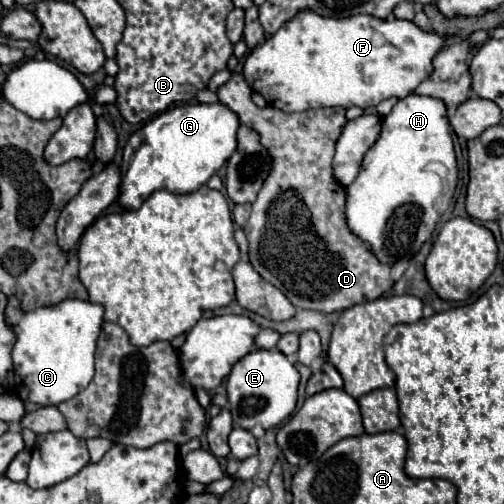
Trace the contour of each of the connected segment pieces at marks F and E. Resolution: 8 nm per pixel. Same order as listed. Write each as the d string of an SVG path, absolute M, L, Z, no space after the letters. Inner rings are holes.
M300 11L294 19L286 21L276 35L260 43L246 55L244 79L258 91L268 105L290 111L306 111L318 107L376 107L388 97L408 97L430 73L432 57L444 47L438 33L426 33L412 21L402 19L376 19L372 15L352 15L346 19L320 17L314 11Z
M252 349L244 359L240 359L232 367L232 373L228 375L226 389L228 389L230 413L234 423L248 431L256 425L264 429L278 427L296 409L298 381L300 381L300 373L286 359L286 355L282 355L280 351L272 353L266 349Z

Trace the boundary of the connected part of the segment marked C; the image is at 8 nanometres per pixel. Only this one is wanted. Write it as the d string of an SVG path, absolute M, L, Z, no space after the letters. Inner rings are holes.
M8 297L6 305L6 323L16 331L16 343L12 347L14 361L14 387L22 401L32 401L38 405L60 405L88 387L94 377L94 349L104 321L104 307L80 301L66 299L56 307L40 307L34 311L22 311L18 297Z

